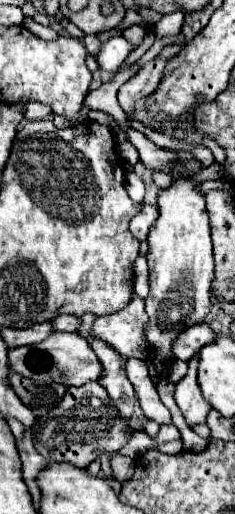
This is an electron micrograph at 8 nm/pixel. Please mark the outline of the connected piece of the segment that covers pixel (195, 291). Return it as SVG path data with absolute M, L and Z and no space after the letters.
M175 176L173 184L159 192L159 218L147 238L151 290L145 298L145 312L149 316L149 322L145 324L145 340L151 344L151 352L165 358L173 358L171 346L175 338L189 326L203 322L209 314L213 248L205 198L193 186L195 182L187 180L185 176Z

